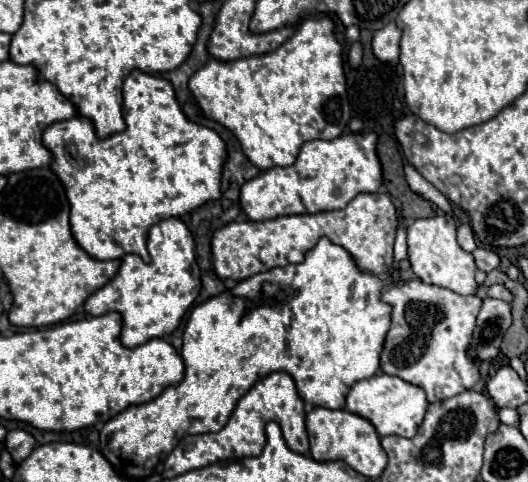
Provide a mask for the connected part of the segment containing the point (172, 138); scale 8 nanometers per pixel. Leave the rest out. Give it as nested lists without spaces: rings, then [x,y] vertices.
[[[134,70],[124,80],[124,122],[126,130],[108,138],[98,138],[88,118],[74,116],[56,122],[44,130],[42,144],[54,156],[52,172],[64,184],[70,202],[70,230],[76,244],[96,260],[118,260],[124,254],[138,254],[150,262],[146,250],[148,228],[164,218],[180,218],[190,214],[208,200],[220,198],[220,176],[226,160],[226,146],[222,138],[200,124],[192,124],[180,110],[174,88],[168,80]]]

